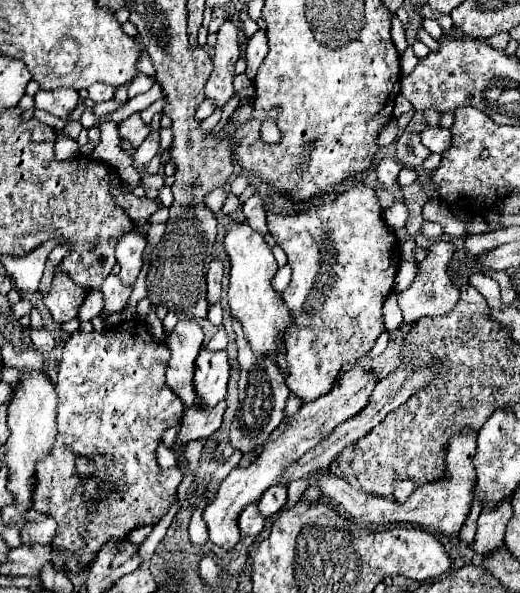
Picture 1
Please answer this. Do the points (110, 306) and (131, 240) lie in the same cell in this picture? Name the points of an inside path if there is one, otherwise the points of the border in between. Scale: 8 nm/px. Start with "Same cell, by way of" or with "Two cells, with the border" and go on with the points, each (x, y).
Two cells, with the border (118, 274), (119, 278), (122, 278), (122, 283), (126, 285), (131, 285), (133, 283)

